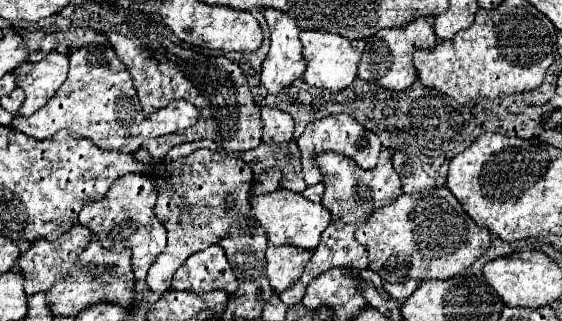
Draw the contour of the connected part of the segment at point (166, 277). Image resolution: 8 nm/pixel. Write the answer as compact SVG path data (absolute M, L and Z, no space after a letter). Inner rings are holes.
M200 148L172 162L172 166L152 166L152 172L148 176L152 178L152 182L156 182L156 188L158 188L154 214L166 226L168 246L150 266L146 284L154 292L166 292L170 290L172 274L184 264L184 260L190 254L200 252L210 244L216 244L222 236L226 236L230 232L228 228L238 220L236 214L240 214L240 218L250 218L248 192L250 192L254 174L244 160ZM226 194L234 198L234 204L236 204L234 214L228 214L226 210L226 204L224 204Z

